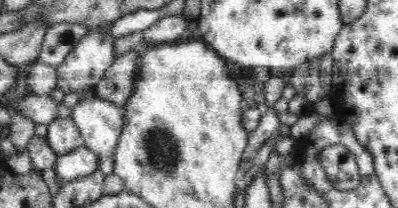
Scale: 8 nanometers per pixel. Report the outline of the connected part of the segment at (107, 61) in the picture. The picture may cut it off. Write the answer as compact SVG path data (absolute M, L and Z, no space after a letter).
M89 29L56 67L57 88L65 94L93 89L115 58L115 40L111 34Z

